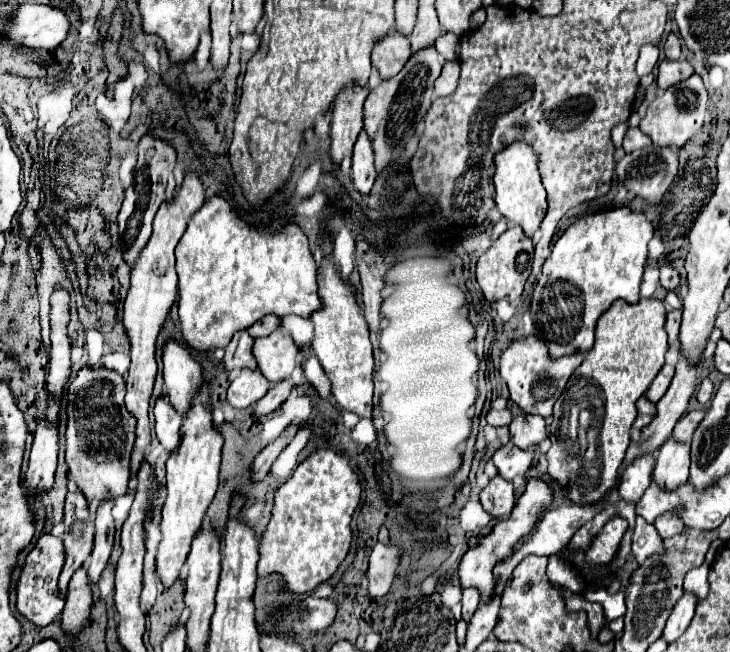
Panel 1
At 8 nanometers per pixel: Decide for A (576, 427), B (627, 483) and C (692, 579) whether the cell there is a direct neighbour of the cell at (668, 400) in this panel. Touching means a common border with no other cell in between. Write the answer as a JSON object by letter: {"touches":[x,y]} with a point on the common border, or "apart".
{"A":{"touches":[624,457]},"B":{"touches":[634,460]},"C":"apart"}

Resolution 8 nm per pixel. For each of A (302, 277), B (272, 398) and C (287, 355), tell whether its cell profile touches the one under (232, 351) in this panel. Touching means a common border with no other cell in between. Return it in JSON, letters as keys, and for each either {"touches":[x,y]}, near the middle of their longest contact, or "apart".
{"A":{"touches":[233,335]},"B":"apart","C":{"touches":[253,355]}}

